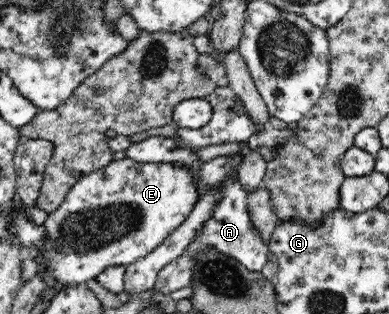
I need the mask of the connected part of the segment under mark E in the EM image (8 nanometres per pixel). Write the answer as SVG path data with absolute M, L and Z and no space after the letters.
M129 157L115 159L107 166L95 169L76 181L61 206L49 213L44 223L49 247L41 252L47 262L44 275L51 284L66 287L83 285L85 281L103 273L109 266L127 268L157 248L189 216L198 200L194 174L184 166L161 162L140 163Z

